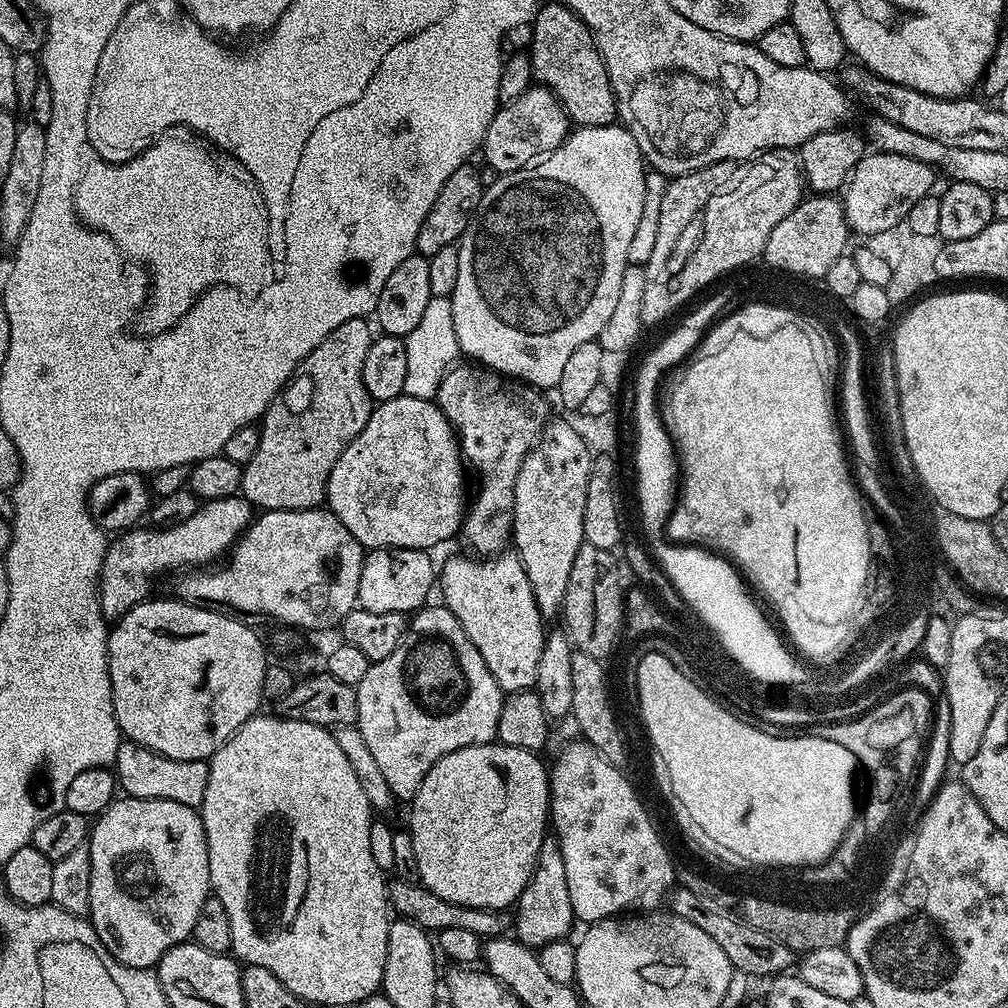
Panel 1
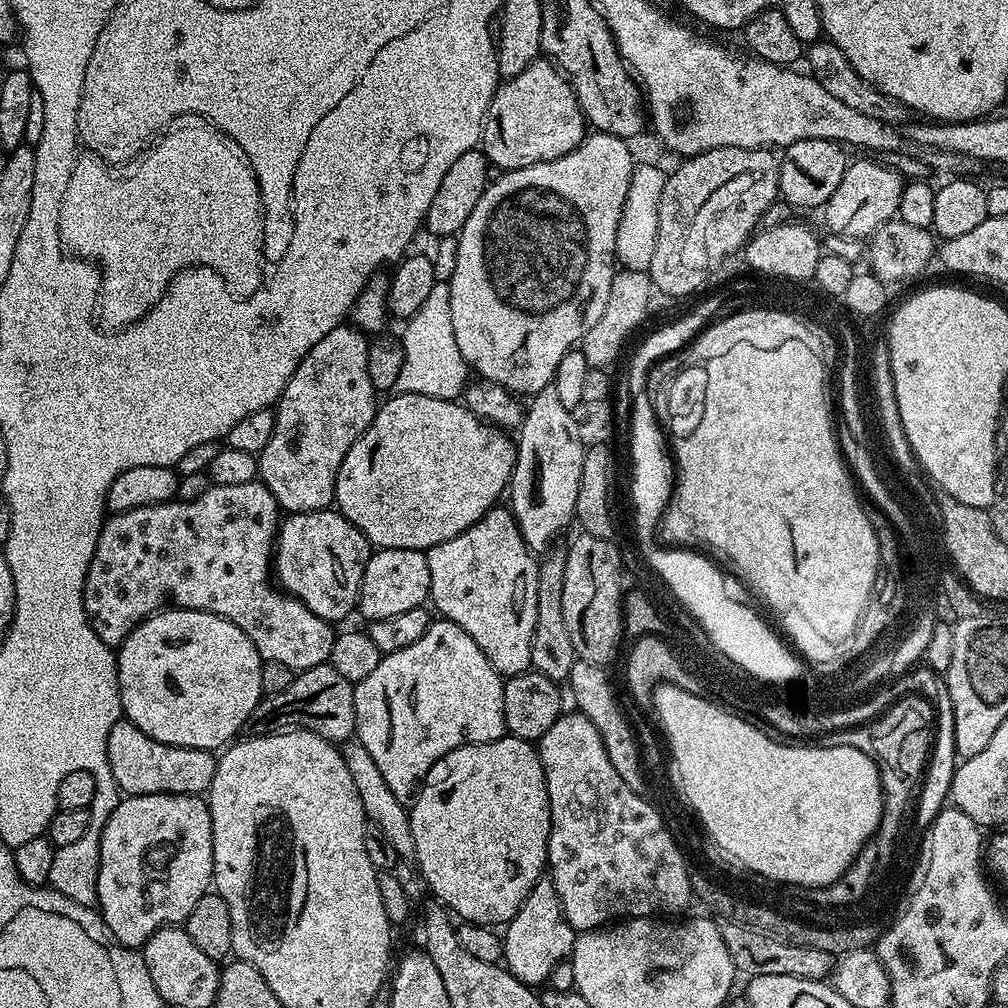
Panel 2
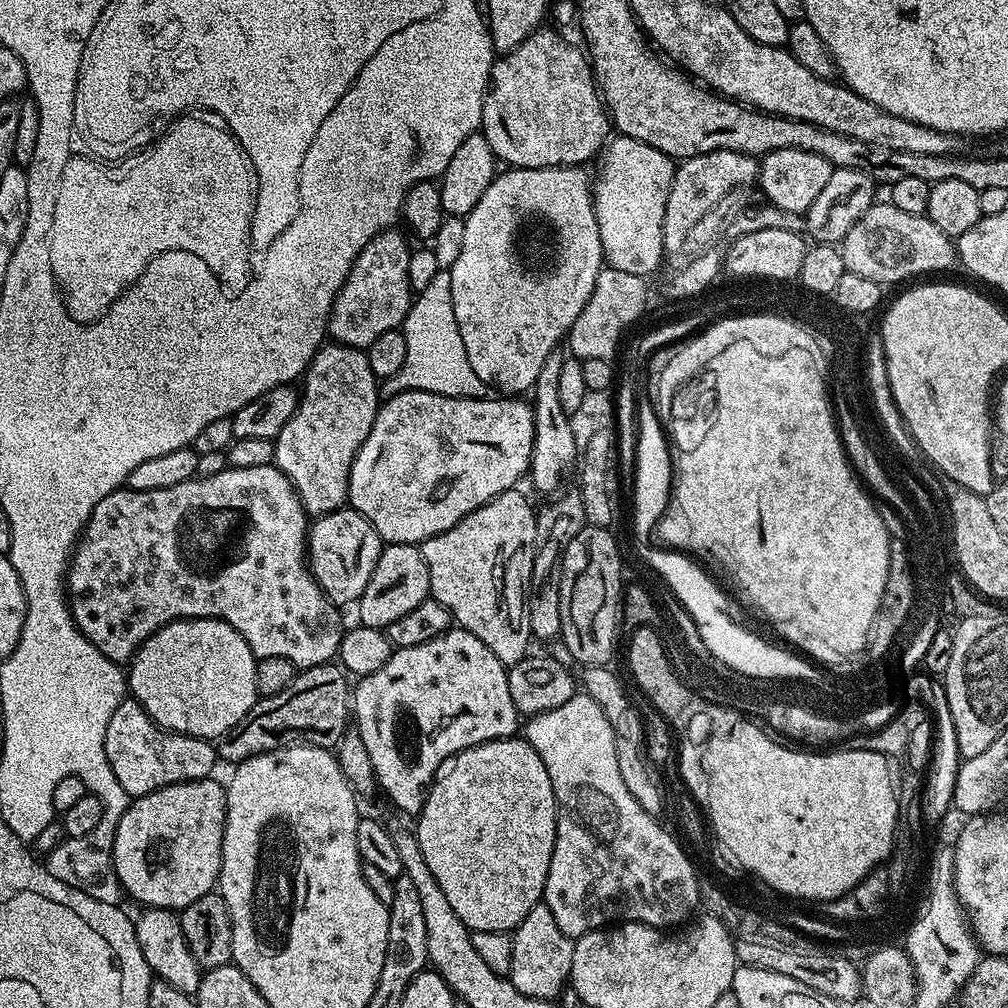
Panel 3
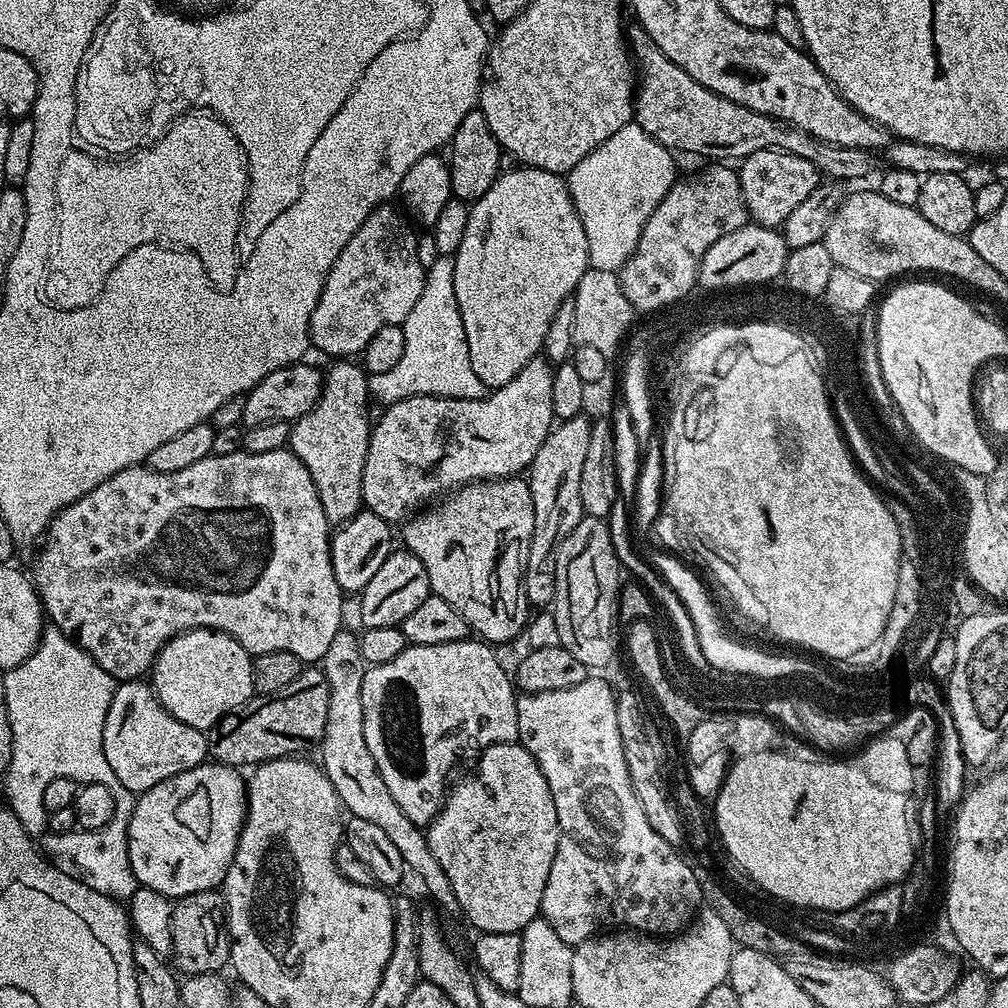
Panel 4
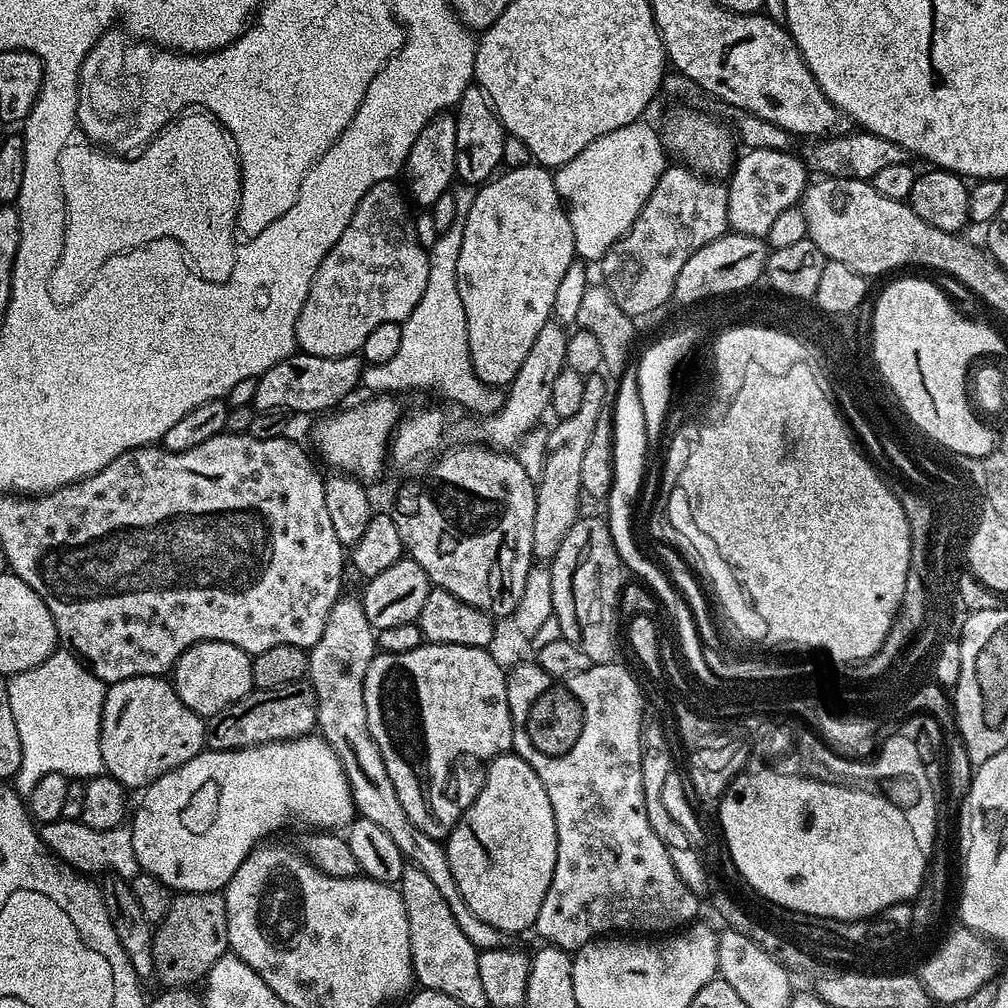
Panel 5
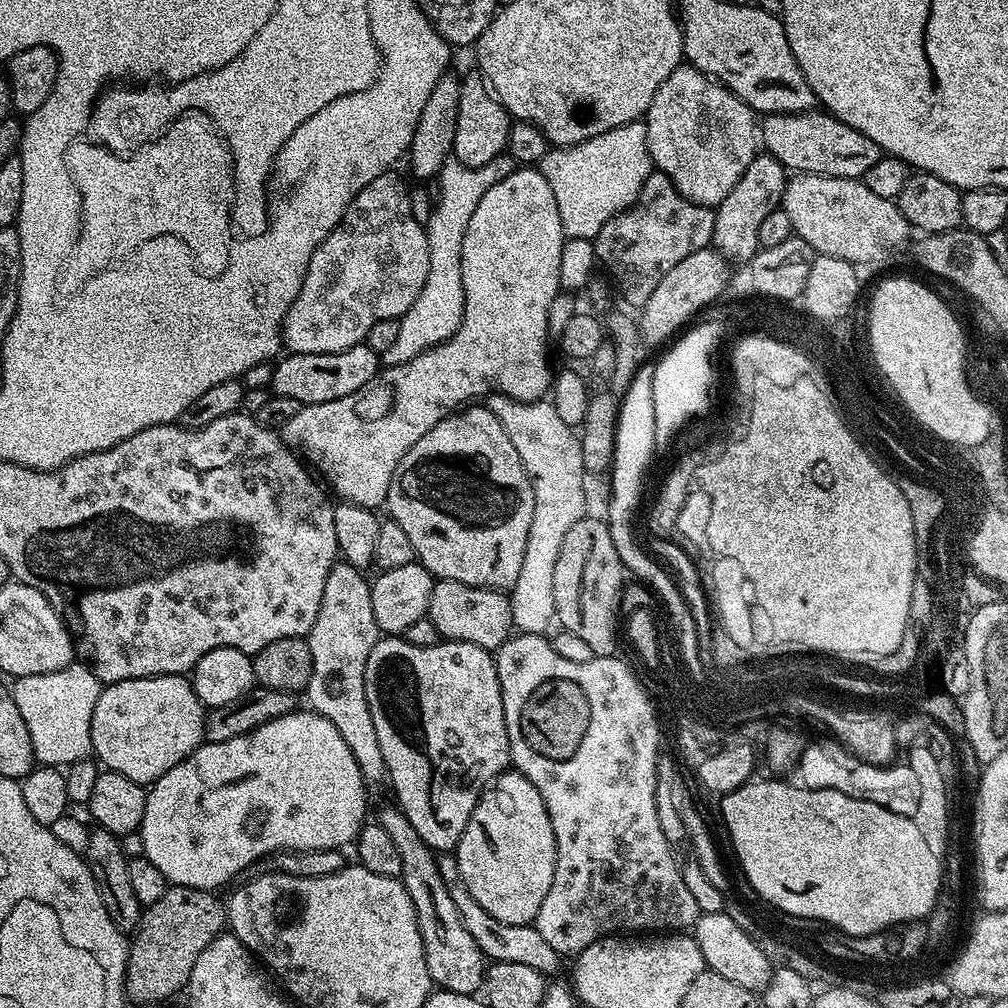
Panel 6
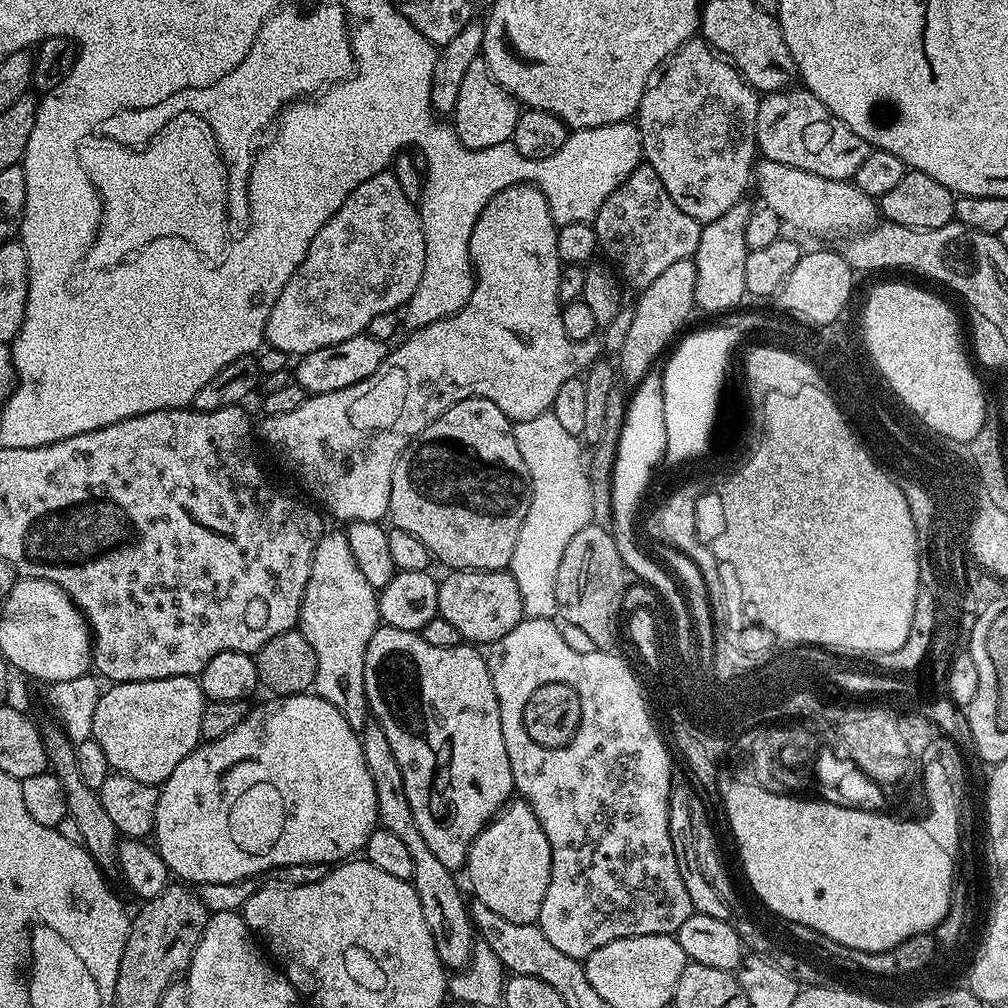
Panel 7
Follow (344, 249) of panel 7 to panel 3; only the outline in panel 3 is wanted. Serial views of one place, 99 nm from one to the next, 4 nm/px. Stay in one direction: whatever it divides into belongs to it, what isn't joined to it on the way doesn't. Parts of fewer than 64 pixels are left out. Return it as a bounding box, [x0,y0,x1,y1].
[327,230,414,350]

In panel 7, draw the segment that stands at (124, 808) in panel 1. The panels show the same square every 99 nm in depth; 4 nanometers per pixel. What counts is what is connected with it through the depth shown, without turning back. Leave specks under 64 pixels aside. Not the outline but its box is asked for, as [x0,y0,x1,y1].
[154,692,378,886]

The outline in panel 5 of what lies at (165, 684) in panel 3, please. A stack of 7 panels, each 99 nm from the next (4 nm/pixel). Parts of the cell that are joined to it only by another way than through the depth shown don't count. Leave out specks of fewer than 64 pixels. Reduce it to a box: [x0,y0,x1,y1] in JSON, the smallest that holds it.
[170,640,253,718]

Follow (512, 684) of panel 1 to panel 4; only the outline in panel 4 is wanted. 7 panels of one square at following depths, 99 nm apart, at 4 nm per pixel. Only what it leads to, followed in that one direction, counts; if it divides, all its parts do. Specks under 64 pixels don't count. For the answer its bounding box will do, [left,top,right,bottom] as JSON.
[403,478,534,646]

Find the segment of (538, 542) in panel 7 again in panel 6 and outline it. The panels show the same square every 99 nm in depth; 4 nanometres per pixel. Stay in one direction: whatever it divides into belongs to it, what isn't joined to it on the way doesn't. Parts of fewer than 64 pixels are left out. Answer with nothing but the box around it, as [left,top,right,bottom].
[484,393,585,636]

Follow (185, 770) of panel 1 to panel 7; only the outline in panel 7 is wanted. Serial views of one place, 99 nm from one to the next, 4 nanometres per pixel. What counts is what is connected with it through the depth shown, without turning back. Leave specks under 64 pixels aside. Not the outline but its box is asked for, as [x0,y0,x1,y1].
[92,676,206,785]

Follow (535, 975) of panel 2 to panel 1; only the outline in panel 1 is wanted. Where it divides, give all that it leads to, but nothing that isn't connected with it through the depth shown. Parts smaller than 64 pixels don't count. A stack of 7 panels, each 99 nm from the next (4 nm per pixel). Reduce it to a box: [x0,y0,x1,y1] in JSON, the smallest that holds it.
[514,834,576,950]

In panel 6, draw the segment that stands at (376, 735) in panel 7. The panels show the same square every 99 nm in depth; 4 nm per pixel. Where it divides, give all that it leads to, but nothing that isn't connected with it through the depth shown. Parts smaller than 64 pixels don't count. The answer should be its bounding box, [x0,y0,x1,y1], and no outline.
[378,802,486,996]

